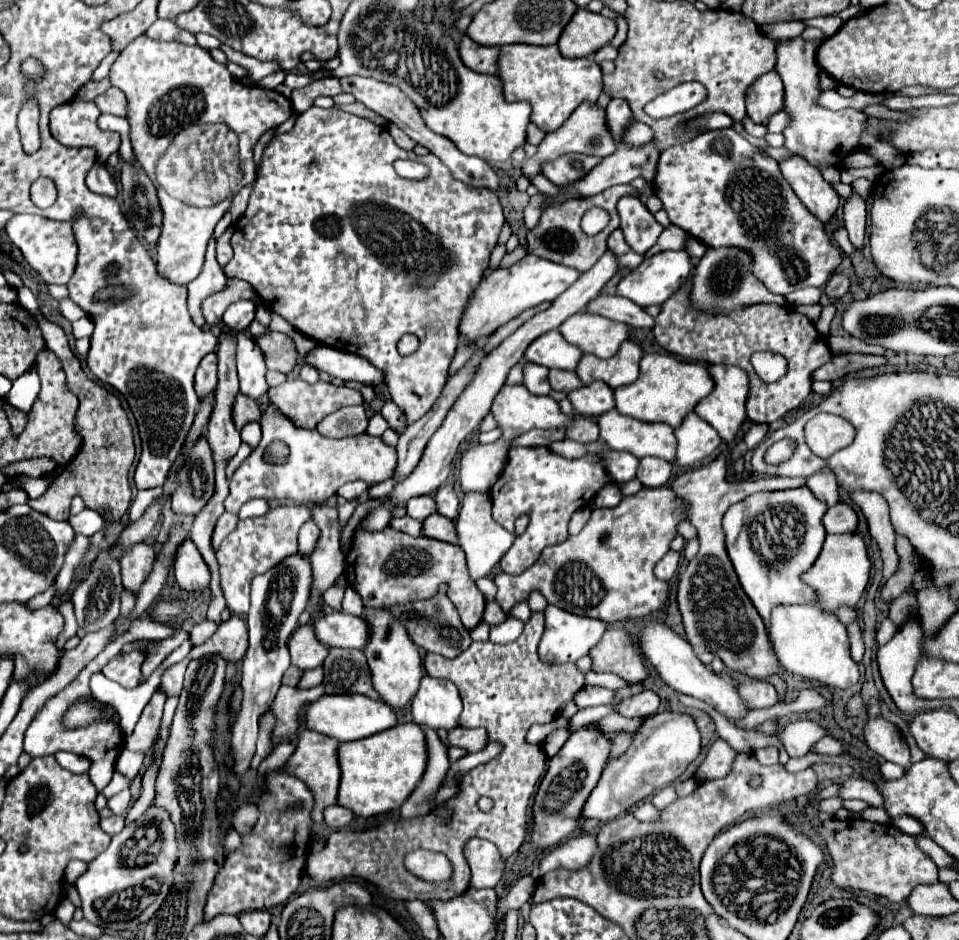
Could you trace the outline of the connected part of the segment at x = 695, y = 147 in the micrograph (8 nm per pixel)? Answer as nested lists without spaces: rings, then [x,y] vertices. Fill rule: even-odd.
[[[732,127],[700,133],[686,143],[672,145],[662,151],[652,185],[656,197],[664,203],[664,211],[668,213],[672,225],[678,225],[706,247],[746,249],[752,257],[752,273],[772,293],[788,295],[790,291],[802,287],[824,287],[828,277],[842,263],[838,245],[828,237],[822,223],[818,223],[818,219],[796,197],[796,193],[780,173],[778,163],[766,153],[752,147]]]

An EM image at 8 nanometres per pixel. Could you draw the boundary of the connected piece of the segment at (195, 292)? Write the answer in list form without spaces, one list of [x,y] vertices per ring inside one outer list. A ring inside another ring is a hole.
[[[212,237],[208,243],[206,263],[202,267],[202,273],[188,285],[188,311],[192,315],[192,321],[198,327],[204,327],[204,319],[202,319],[202,311],[200,311],[202,299],[210,293],[222,291],[226,287],[226,281],[228,279],[216,261],[216,239]]]

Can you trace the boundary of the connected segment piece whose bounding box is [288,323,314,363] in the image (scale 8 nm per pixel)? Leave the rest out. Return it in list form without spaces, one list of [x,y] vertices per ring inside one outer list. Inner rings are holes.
[[[288,323],[288,337],[294,341],[294,347],[296,347],[296,351],[298,351],[298,361],[296,361],[296,363],[304,363],[304,357],[306,357],[306,353],[310,351],[310,347],[314,345],[314,341],[312,341],[310,337],[302,335],[300,331],[296,331],[290,323]]]

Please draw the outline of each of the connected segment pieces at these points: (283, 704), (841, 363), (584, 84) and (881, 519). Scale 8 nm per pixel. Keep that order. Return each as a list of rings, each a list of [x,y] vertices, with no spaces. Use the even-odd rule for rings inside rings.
[[[282,685],[276,699],[272,701],[268,713],[276,717],[274,723],[274,739],[292,739],[302,723],[302,711],[306,705],[318,701],[318,697],[324,695],[324,687],[312,687],[312,689],[296,689]]]
[[[860,353],[836,355],[828,363],[824,363],[820,369],[814,371],[814,381],[834,381],[834,379],[850,375],[854,371],[878,367],[884,363],[886,363],[886,359],[878,357],[878,355],[860,355]]]
[[[506,45],[500,51],[500,79],[504,83],[506,101],[526,101],[532,105],[530,121],[542,131],[558,129],[570,113],[584,101],[596,103],[602,93],[600,65],[588,57],[568,59],[562,57],[556,45]]]
[[[864,489],[850,491],[850,497],[862,509],[862,513],[868,519],[870,535],[878,541],[878,545],[882,549],[884,577],[890,579],[898,571],[900,557],[894,549],[894,529],[892,529],[892,523],[890,523],[890,517],[888,517],[888,503],[880,493],[864,491]]]

